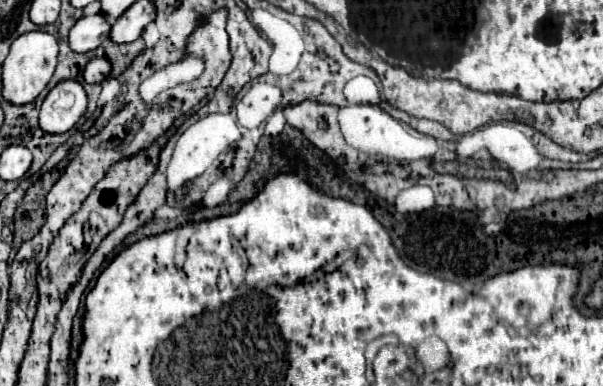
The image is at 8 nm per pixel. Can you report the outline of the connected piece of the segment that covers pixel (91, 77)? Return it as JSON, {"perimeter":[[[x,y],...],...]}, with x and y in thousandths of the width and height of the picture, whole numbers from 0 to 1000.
{"perimeter":[[[153,150],[139,176],[139,207],[146,218],[169,212],[179,192],[182,192],[182,161],[176,161],[176,150]]]}

